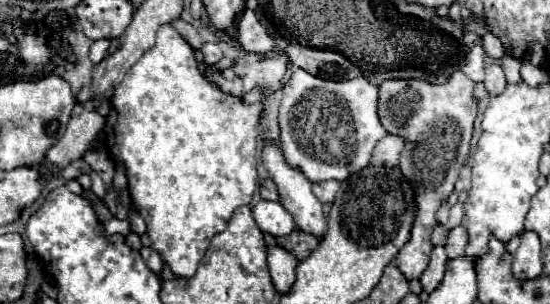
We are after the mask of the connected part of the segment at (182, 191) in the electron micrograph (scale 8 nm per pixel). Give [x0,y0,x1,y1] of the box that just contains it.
[105,25,267,277]

